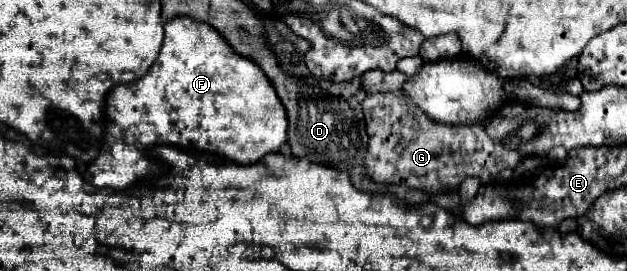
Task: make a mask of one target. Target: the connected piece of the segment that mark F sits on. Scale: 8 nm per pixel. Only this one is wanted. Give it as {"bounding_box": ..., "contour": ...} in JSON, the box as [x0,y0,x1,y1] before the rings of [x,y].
{"bounding_box":[84,16,286,188],"contour":[[[176,16],[172,18],[170,22],[164,24],[164,44],[162,44],[162,50],[158,54],[158,60],[150,66],[150,70],[136,82],[130,82],[130,84],[120,84],[120,86],[114,86],[112,88],[112,106],[110,106],[110,100],[108,100],[108,110],[104,112],[104,122],[106,122],[106,130],[104,130],[104,140],[102,140],[102,152],[98,154],[96,160],[92,160],[84,172],[84,180],[88,184],[92,184],[94,188],[124,188],[132,182],[138,182],[138,178],[146,178],[146,176],[154,176],[158,174],[158,168],[156,166],[146,166],[144,164],[144,150],[148,150],[150,146],[186,146],[186,148],[192,148],[194,152],[206,152],[206,154],[216,154],[220,158],[226,158],[230,162],[236,162],[236,164],[252,164],[256,162],[258,158],[264,158],[266,154],[270,152],[278,152],[280,146],[286,142],[286,110],[284,106],[278,102],[278,96],[274,92],[274,86],[272,82],[266,78],[266,74],[262,72],[262,68],[252,62],[248,56],[242,56],[238,52],[234,52],[234,48],[222,38],[222,34],[206,24],[206,22],[198,22],[190,16]]]}

